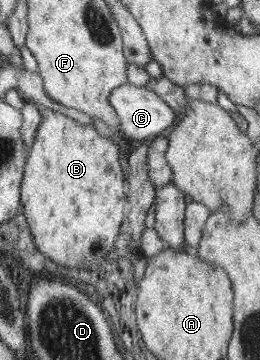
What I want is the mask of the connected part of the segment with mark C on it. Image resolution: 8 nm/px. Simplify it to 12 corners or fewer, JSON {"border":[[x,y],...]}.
{"border":[[131,83],[109,96],[128,139],[165,135],[178,121],[170,104]]}

